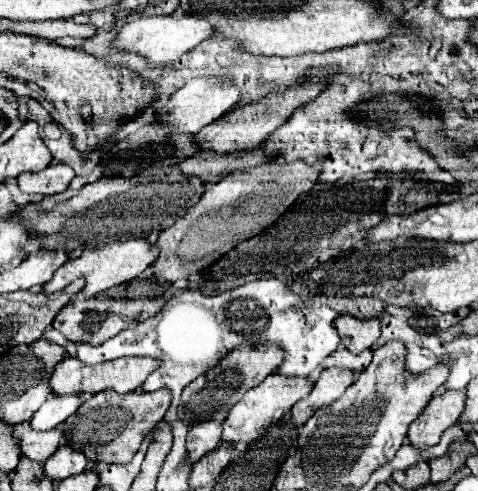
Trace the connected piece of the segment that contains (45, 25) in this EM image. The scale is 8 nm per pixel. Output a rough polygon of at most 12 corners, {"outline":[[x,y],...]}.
{"outline":[[72,20],[22,22],[22,34],[56,38],[92,38],[88,24]]}

